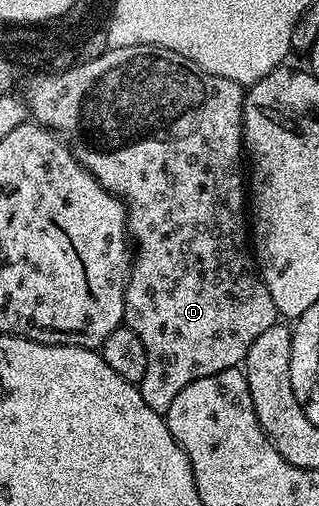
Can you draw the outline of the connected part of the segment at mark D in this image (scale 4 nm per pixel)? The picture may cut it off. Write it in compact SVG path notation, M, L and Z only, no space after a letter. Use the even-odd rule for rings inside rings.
M134 49L134 50L118 50L113 54L107 54L107 57L101 60L88 62L80 62L78 65L71 66L67 70L58 72L43 72L35 78L27 86L27 94L25 93L25 101L30 117L38 122L40 126L46 126L49 130L54 130L60 136L69 137L69 145L75 152L75 158L85 169L88 170L93 177L99 181L108 192L114 194L116 198L123 200L124 206L127 207L127 228L130 237L139 245L139 254L134 255L131 263L131 274L127 278L127 287L125 288L125 308L123 309L123 321L133 332L137 332L137 337L140 338L141 344L145 344L145 376L137 384L141 396L145 400L145 404L149 404L149 408L153 408L153 412L166 415L169 404L173 404L173 396L177 396L177 392L181 392L181 388L185 388L189 384L193 384L193 380L201 380L205 376L213 376L217 372L225 372L226 370L236 369L240 364L246 363L247 353L253 344L253 340L257 340L257 336L261 336L261 332L265 332L265 328L276 325L277 315L275 313L275 305L273 304L273 296L269 296L269 288L265 288L263 283L263 275L257 269L256 259L253 257L253 250L247 247L247 226L249 230L249 194L245 189L245 147L243 145L243 100L245 97L245 87L240 82L229 80L225 76L213 76L209 72L205 72L197 64L193 64L182 54L177 54L175 51L166 49L164 51L148 50L148 49Z

